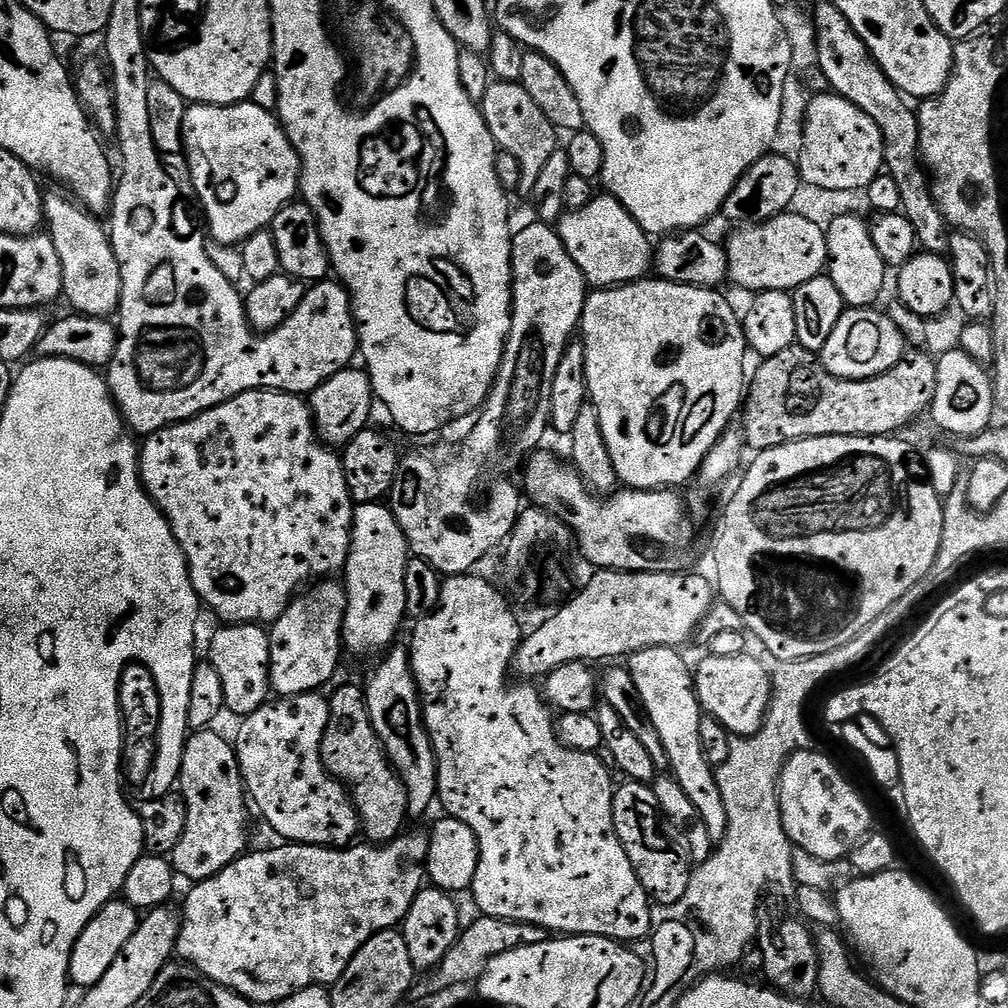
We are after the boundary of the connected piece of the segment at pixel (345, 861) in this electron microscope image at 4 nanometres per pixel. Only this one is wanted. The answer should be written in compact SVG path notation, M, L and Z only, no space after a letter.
M424 830L422 832L410 832L397 836L395 840L389 841L388 844L367 846L368 848L349 846L341 850L318 844L284 842L279 845L281 848L264 848L261 852L249 851L247 854L239 856L233 864L226 866L218 874L214 874L205 880L197 880L189 887L192 889L189 890L184 904L182 903L182 919L178 942L176 943L176 956L181 961L191 964L206 978L226 986L231 992L245 996L256 1006L260 1006L260 1004L276 1006L279 1005L280 1001L293 996L298 990L335 984L338 977L346 970L350 958L354 958L354 954L358 954L358 950L371 936L403 925L414 898L422 891L422 885L426 880L426 865L428 862L428 832Z

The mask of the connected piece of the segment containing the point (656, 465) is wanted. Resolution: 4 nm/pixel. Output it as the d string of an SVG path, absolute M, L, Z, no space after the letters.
M659 278L636 280L632 284L622 284L615 288L602 288L589 291L584 302L584 316L580 319L579 331L584 332L582 343L586 354L586 382L591 407L598 410L598 422L602 426L602 438L606 438L606 450L614 458L614 470L617 481L629 488L649 490L672 490L676 484L684 484L693 479L700 471L700 463L708 451L727 432L732 420L737 419L746 399L746 372L744 376L744 352L749 351L748 340L744 337L744 325L741 317L736 316L732 304L716 288L699 288L693 284L675 284Z

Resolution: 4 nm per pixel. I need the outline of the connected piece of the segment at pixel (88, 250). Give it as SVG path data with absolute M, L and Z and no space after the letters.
M68 194L45 195L44 218L47 235L51 236L54 250L58 250L58 258L62 262L63 295L66 300L68 296L69 302L76 307L73 309L81 316L111 317L120 306L122 278L105 225L103 228L97 217Z

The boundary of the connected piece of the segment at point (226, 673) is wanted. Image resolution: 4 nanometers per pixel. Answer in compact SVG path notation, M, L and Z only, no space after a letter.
M230 624L220 626L212 636L210 663L222 678L224 707L236 718L249 716L258 710L270 696L268 667L270 666L270 642L268 632L258 624Z

